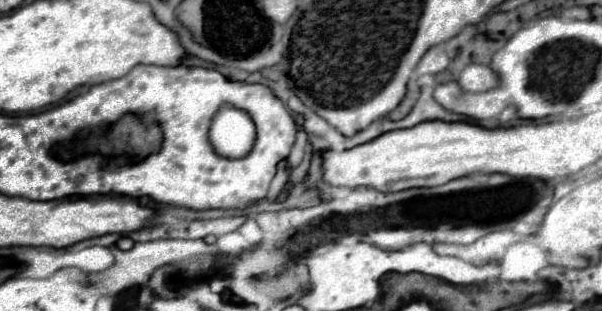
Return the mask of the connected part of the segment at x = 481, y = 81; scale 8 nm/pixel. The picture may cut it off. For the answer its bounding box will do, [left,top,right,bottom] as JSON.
[457,65,499,93]

